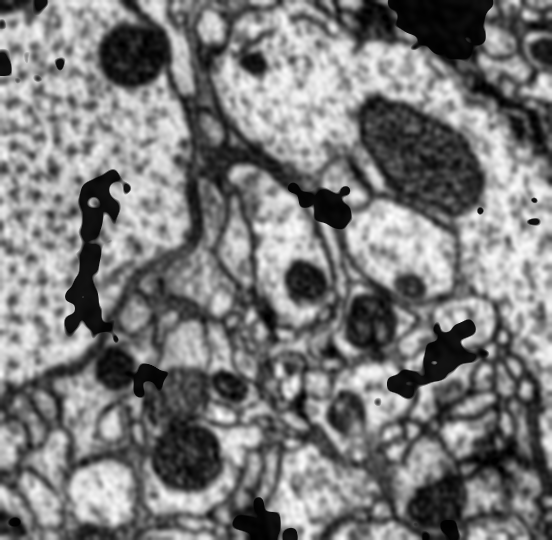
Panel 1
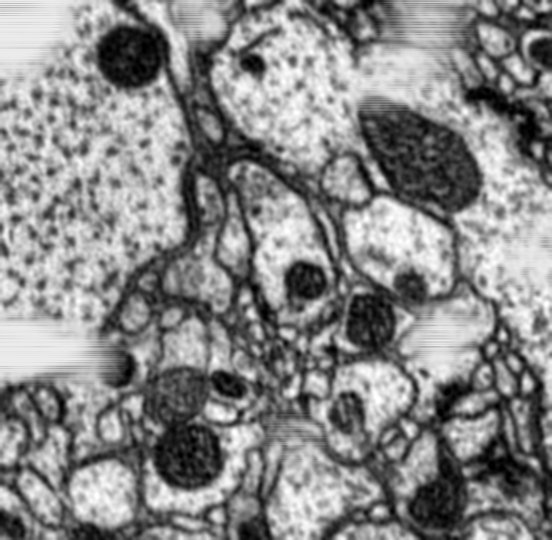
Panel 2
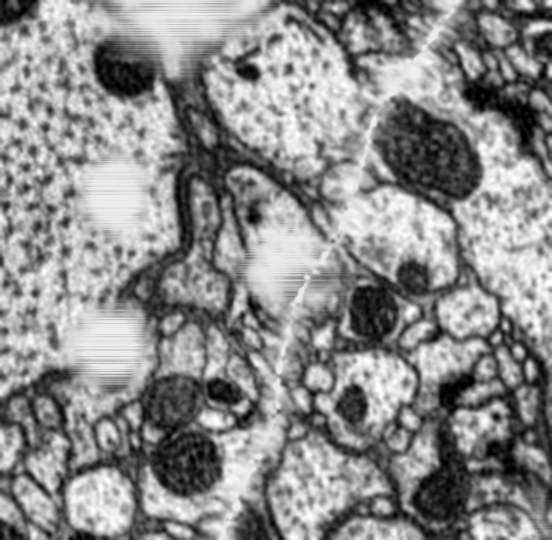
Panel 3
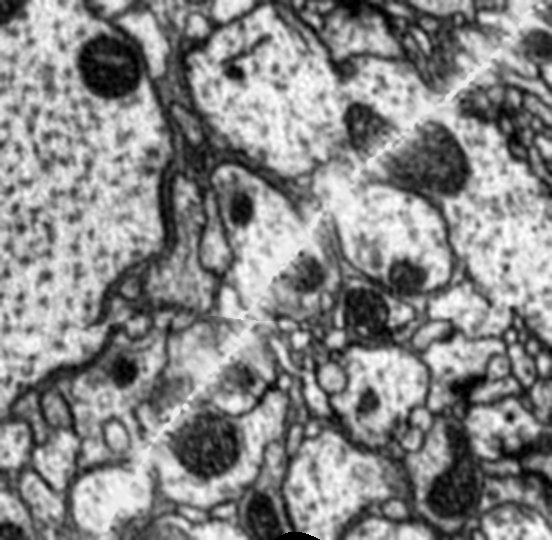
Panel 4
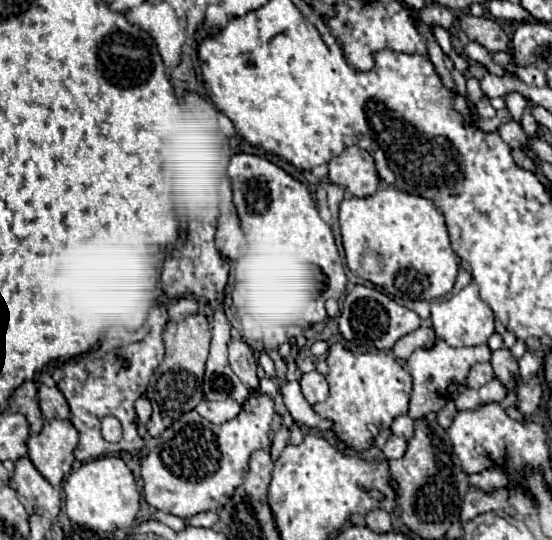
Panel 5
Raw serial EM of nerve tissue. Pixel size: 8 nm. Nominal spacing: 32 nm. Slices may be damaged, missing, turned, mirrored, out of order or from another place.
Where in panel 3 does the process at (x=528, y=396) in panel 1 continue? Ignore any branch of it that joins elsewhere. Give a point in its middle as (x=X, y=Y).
(x=531, y=365)

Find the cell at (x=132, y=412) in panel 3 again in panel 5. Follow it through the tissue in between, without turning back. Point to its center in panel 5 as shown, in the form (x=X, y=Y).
(x=143, y=405)

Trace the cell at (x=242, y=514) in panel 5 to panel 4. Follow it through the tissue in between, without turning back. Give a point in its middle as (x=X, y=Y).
(x=263, y=515)

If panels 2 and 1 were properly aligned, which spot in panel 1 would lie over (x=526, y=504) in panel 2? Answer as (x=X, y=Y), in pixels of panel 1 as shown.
(x=526, y=504)

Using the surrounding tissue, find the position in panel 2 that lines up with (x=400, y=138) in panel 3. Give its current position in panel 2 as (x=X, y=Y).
(x=397, y=146)

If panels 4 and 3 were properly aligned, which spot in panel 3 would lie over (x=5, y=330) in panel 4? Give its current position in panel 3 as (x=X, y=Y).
(x=19, y=330)

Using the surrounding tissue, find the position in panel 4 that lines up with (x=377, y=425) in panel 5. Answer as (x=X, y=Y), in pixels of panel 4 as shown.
(x=394, y=417)

